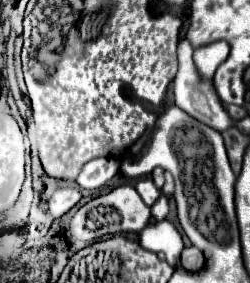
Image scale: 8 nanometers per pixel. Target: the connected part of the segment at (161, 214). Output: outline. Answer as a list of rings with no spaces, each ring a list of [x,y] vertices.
[[[161,194],[161,196],[159,196],[159,200],[151,206],[153,218],[155,218],[155,220],[163,220],[163,218],[167,216],[167,210],[169,210],[169,208],[167,208],[167,198]]]

